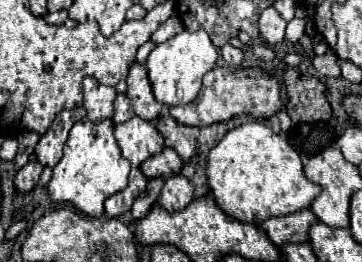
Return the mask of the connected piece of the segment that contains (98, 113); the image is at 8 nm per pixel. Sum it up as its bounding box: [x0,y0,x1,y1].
[83,76,117,122]

